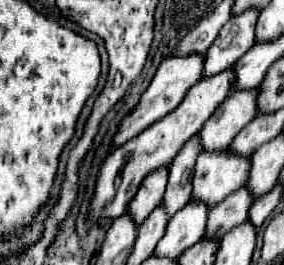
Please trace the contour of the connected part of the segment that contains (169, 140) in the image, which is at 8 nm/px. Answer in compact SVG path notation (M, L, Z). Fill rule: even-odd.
M225 70L225 72L209 76L209 78L201 78L197 82L197 86L193 86L193 90L189 90L189 94L185 94L185 100L181 100L181 104L173 112L169 112L169 116L163 116L161 120L157 120L157 124L151 124L145 132L141 132L139 136L135 136L127 144L113 150L105 158L105 162L97 174L95 194L91 198L89 222L97 222L103 216L125 214L127 204L135 196L143 178L147 174L151 174L153 170L157 170L161 166L169 166L173 162L179 148L191 136L195 136L199 132L201 124L205 124L205 120L211 116L211 112L229 96L231 84L233 84L233 72L231 70Z

